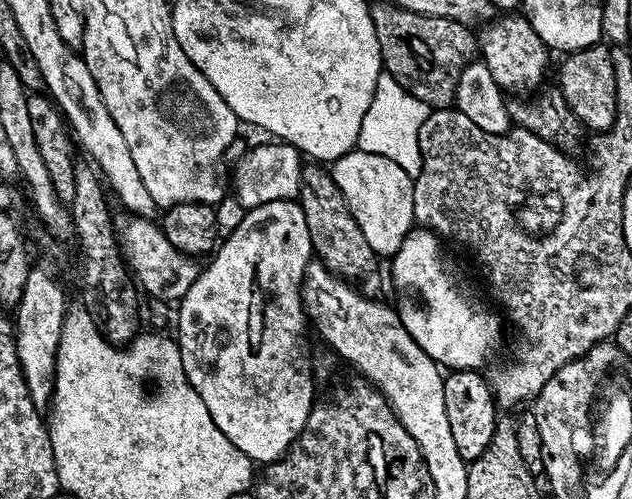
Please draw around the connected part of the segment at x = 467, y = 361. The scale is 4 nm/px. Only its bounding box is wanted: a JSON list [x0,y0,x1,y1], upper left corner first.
[389,228,503,370]

